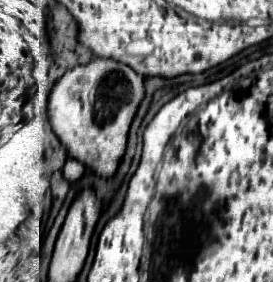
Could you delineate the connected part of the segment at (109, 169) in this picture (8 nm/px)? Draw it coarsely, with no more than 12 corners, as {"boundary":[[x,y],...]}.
{"boundary":[[106,58],[68,70],[52,132],[100,178],[126,154],[144,78]]}

